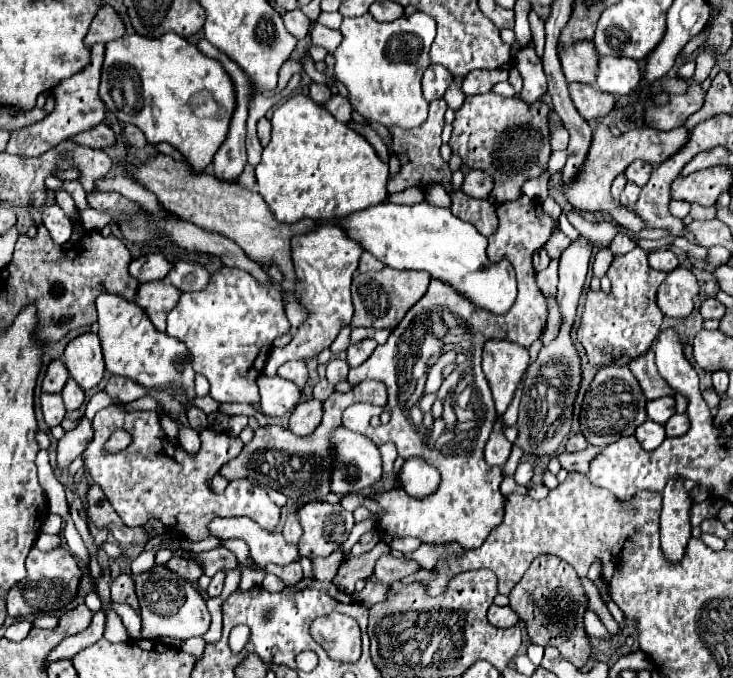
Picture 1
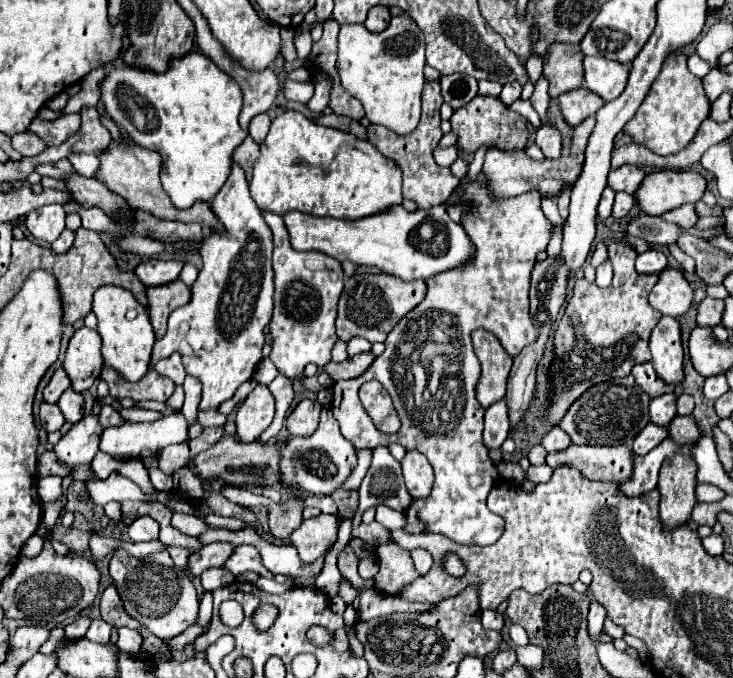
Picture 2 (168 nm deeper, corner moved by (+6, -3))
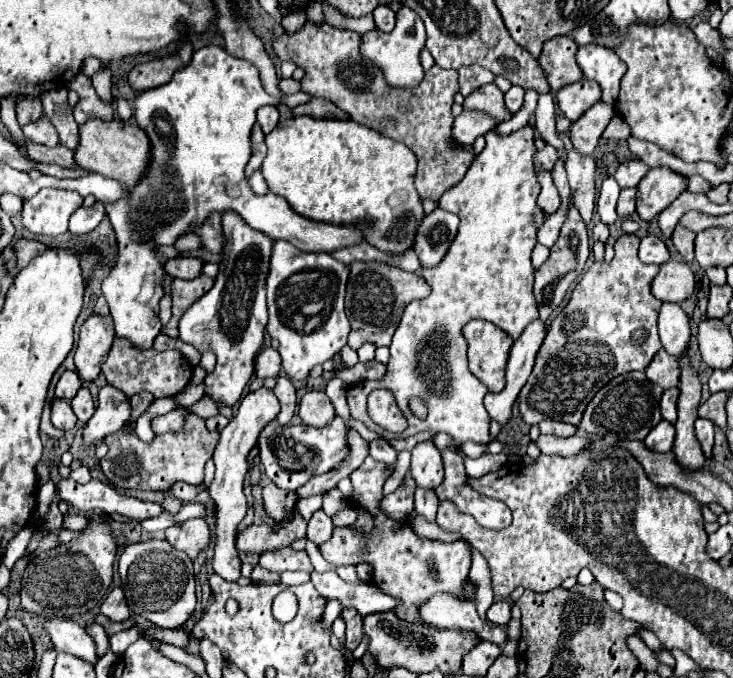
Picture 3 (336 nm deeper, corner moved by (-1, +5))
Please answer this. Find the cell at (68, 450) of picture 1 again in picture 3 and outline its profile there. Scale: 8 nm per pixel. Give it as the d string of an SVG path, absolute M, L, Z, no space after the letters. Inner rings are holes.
M104 386L98 394L98 406L94 416L86 422L82 430L84 446L100 444L108 434L114 434L122 424L130 420L130 400L124 392L112 386Z

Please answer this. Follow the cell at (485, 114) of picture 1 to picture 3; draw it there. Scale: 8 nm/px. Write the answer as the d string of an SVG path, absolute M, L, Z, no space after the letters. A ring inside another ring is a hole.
M486 84L484 88L472 92L466 100L464 100L464 110L472 112L472 110L480 110L486 112L490 118L494 118L496 122L504 122L508 118L512 118L512 112L508 112L508 108L504 106L504 98L500 88L496 88L496 84Z

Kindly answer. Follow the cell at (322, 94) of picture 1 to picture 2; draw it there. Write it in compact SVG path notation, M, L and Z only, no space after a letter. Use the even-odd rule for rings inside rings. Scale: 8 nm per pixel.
M287 80L283 86L283 94L287 100L297 100L297 102L307 102L313 96L313 84L311 82L293 82Z

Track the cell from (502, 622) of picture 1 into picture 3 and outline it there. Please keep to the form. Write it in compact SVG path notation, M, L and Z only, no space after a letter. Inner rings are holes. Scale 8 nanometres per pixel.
M496 600L496 602L490 606L490 610L486 612L486 616L488 616L488 620L492 620L494 624L504 626L504 624L510 622L510 604L508 604L506 600Z

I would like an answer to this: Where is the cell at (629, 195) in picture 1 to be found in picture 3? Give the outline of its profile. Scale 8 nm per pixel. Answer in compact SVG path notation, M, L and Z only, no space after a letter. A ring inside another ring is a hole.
M624 188L618 200L618 216L632 216L636 212L636 188Z

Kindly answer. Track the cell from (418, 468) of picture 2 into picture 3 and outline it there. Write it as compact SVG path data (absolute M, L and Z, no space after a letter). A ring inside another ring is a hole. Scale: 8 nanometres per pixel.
M420 442L414 446L410 474L418 488L432 490L442 482L442 460L438 448L432 442Z

